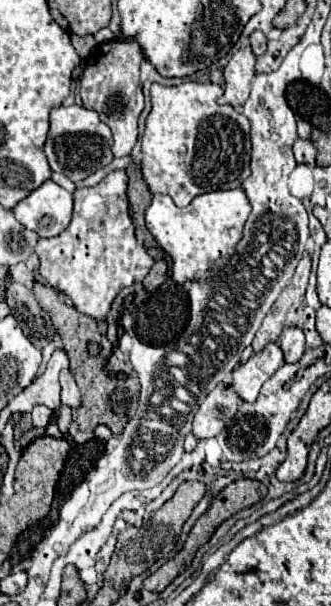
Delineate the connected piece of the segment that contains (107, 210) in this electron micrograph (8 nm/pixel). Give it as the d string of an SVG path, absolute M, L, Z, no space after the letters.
M118 169L108 173L96 187L76 189L74 213L66 231L52 239L38 239L36 245L36 255L40 257L38 273L64 293L80 313L98 321L106 319L118 291L142 282L154 265L154 259L134 237L126 187L126 171Z

